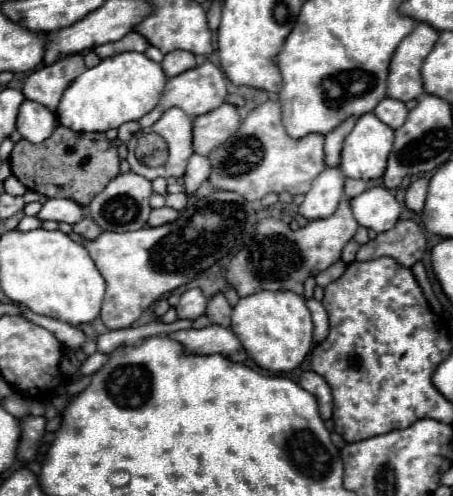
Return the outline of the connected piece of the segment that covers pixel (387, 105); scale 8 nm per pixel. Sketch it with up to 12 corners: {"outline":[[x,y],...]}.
{"outline":[[383,99],[373,111],[391,129],[407,119],[407,107],[397,99]]}

